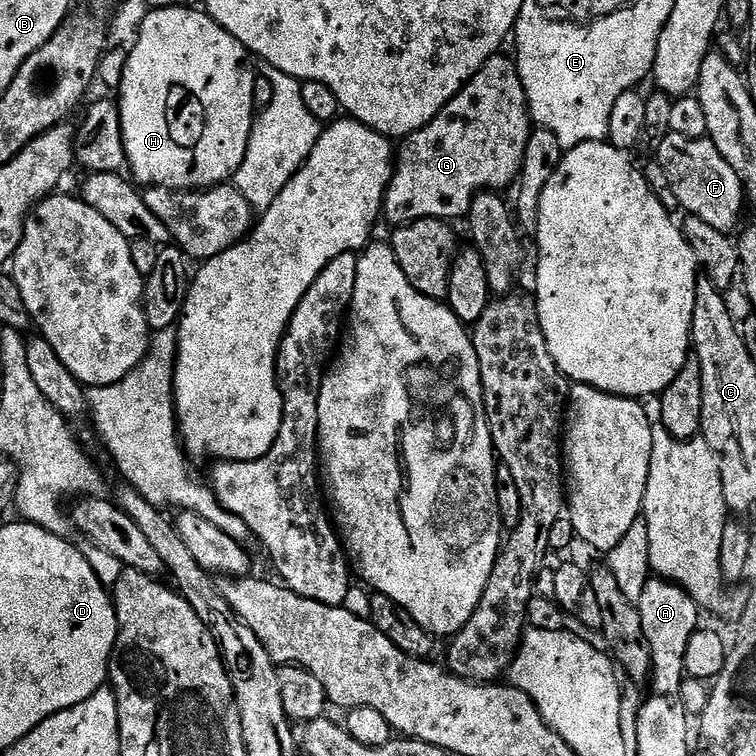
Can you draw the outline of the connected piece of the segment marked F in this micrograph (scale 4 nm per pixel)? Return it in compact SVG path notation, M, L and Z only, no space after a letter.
M670 132L657 143L656 150L656 160L669 176L679 207L685 209L685 213L709 223L720 233L735 233L739 229L738 219L746 209L744 184L730 162L718 153L712 140L707 137L690 139Z

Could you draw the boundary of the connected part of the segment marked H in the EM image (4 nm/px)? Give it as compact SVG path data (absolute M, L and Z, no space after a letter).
M154 8L142 22L141 36L126 58L118 103L127 167L130 172L132 168L135 183L154 188L207 190L231 181L238 166L242 166L254 119L252 103L256 100L258 72L248 65L248 49L203 10Z

